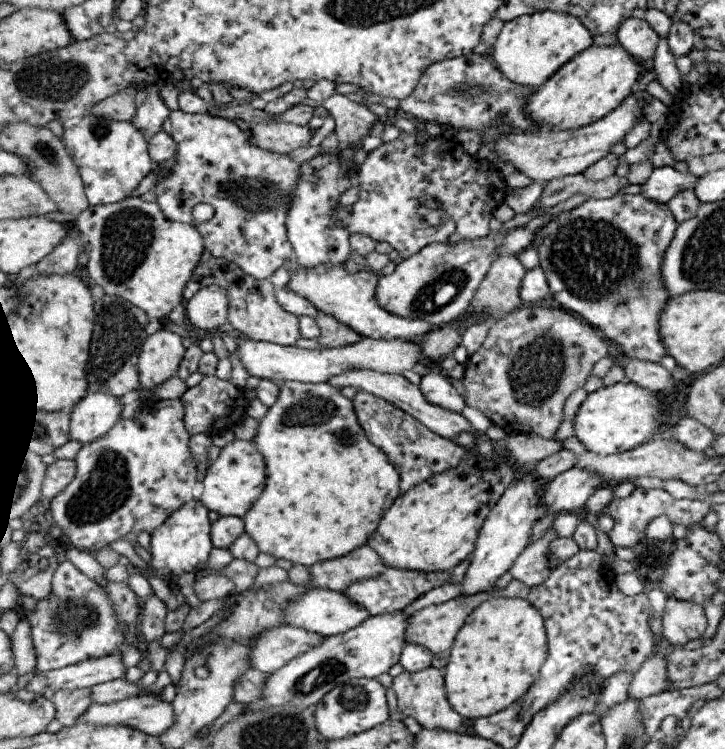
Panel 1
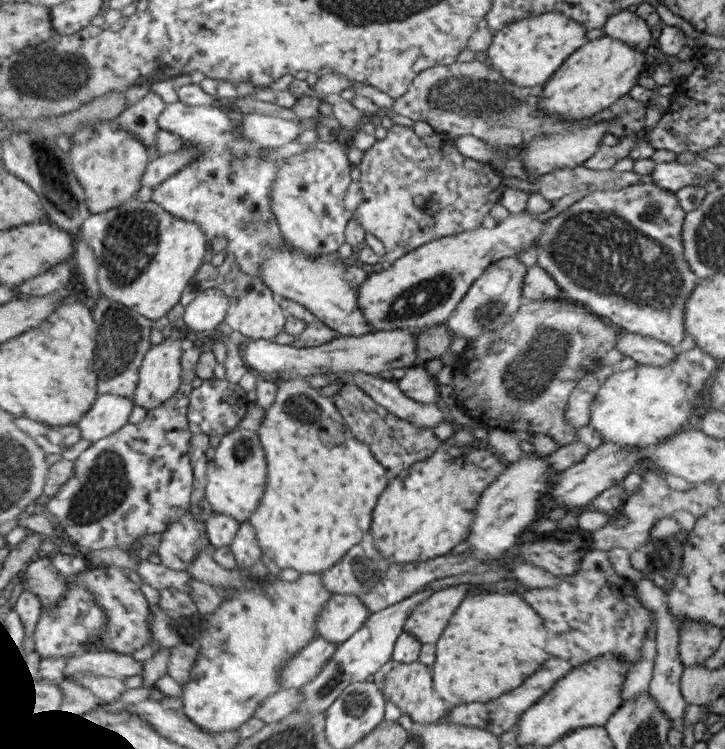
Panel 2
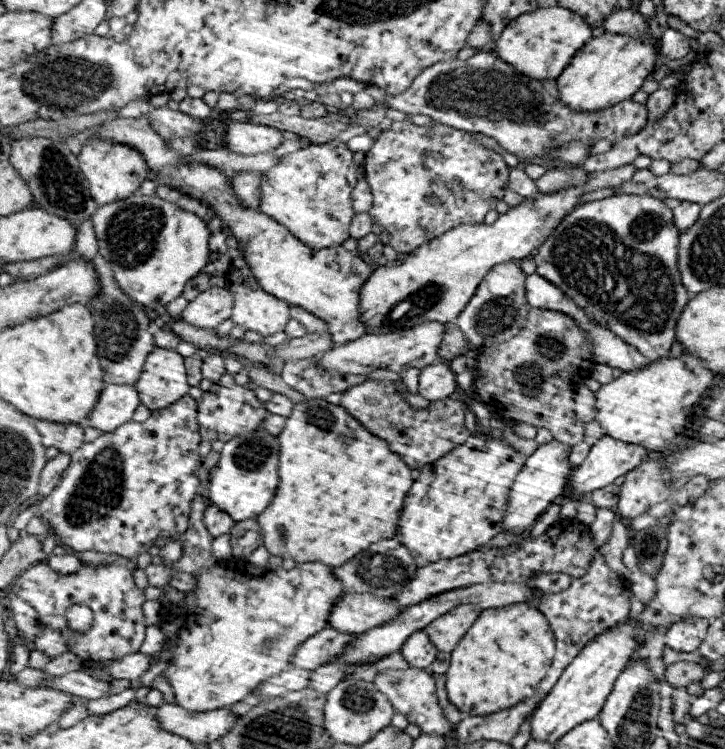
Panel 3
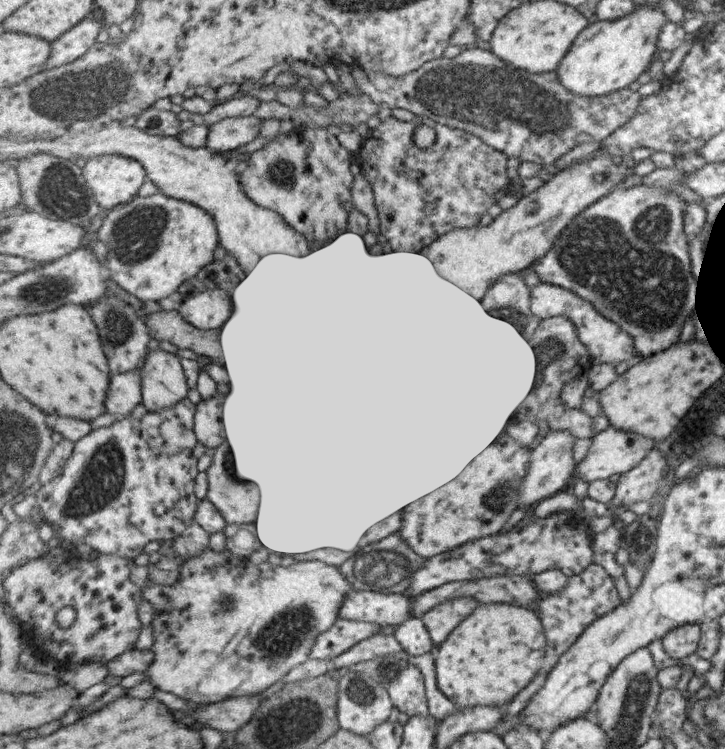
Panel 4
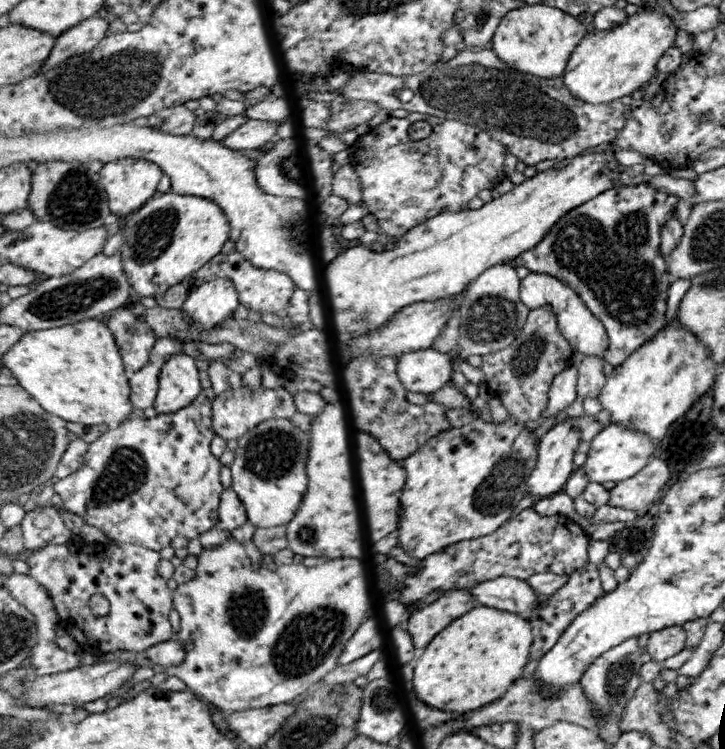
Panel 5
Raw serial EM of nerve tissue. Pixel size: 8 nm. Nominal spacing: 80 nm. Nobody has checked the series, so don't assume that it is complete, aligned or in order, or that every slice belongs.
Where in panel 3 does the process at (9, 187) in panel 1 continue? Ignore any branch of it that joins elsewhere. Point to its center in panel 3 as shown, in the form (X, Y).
(2, 191)

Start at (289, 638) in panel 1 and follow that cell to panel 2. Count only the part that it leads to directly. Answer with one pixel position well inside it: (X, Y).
(311, 664)

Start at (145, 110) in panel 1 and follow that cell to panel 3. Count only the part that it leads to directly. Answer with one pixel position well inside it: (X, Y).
(328, 282)

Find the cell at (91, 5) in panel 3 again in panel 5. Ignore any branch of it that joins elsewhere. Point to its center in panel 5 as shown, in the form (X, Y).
(86, 37)

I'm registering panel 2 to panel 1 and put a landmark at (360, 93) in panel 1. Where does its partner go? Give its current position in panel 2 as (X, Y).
(359, 91)

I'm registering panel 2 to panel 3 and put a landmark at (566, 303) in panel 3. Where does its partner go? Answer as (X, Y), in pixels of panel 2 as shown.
(571, 294)

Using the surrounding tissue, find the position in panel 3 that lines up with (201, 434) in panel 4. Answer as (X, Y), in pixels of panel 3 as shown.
(207, 432)

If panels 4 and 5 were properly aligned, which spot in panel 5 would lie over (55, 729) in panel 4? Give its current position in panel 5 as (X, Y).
(91, 710)

